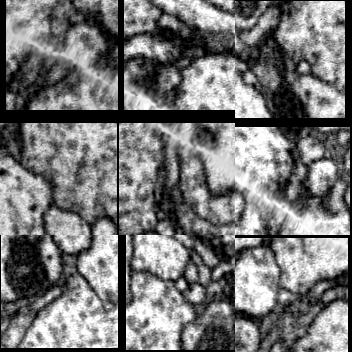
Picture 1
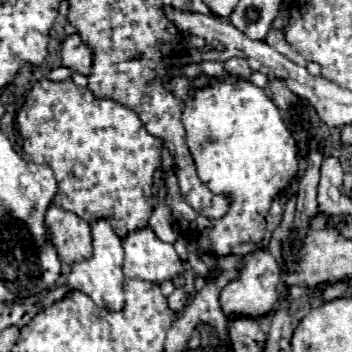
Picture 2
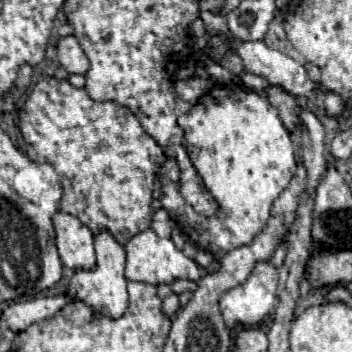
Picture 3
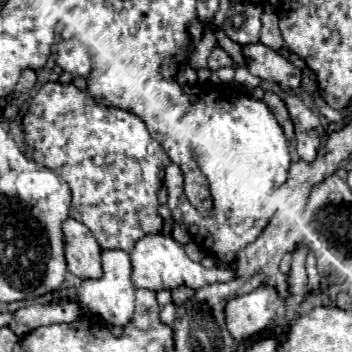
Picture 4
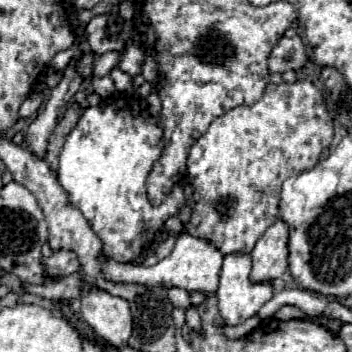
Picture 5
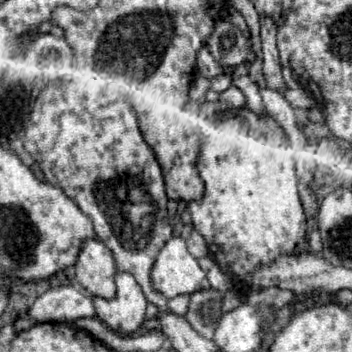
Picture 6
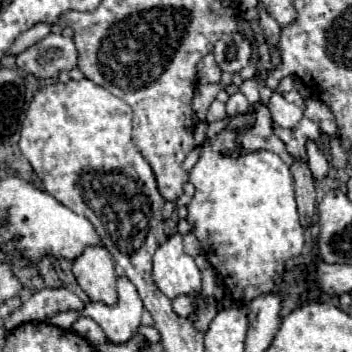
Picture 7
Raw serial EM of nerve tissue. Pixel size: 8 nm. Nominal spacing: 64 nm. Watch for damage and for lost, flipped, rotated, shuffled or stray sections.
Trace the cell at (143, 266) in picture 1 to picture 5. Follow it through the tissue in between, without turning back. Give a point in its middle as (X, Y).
(194, 264)

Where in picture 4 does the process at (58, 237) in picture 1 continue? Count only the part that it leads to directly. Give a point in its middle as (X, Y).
(83, 257)

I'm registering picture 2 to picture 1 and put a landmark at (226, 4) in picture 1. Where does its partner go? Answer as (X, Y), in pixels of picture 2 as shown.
(224, 14)

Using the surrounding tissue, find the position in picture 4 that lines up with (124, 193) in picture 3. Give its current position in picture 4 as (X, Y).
(128, 196)

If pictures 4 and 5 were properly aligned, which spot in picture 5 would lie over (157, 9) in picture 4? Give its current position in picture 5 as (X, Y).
(190, 12)

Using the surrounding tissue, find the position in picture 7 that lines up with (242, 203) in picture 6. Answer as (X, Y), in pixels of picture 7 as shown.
(237, 201)

